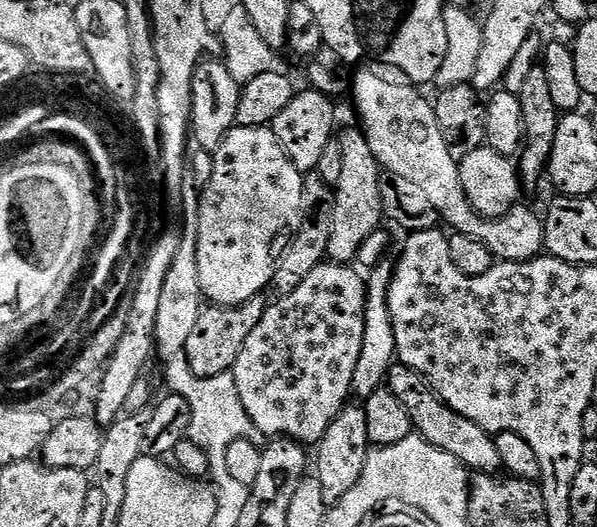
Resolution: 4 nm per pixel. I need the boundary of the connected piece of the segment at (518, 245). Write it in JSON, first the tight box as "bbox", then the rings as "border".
{"bbox":[355,72,546,262],"border":[[[359,72],[355,76],[355,108],[359,111],[358,123],[361,131],[366,136],[369,146],[373,150],[375,159],[390,175],[409,178],[416,186],[431,192],[433,206],[437,206],[441,213],[441,220],[448,229],[454,230],[458,235],[470,236],[472,240],[481,242],[495,255],[499,262],[518,262],[521,260],[533,260],[544,251],[546,240],[544,221],[535,212],[527,208],[516,206],[508,211],[506,216],[498,218],[484,218],[472,206],[467,197],[467,186],[461,180],[459,173],[460,161],[456,153],[448,144],[441,126],[437,122],[434,103],[425,100],[412,85],[407,82],[398,84],[395,80],[386,80],[375,72]]]}

